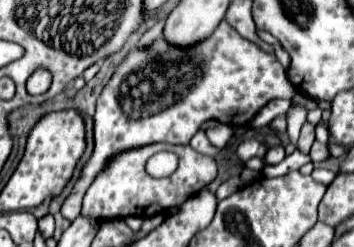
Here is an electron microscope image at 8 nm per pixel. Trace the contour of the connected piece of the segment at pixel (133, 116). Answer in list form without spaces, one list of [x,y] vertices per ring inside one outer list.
[[[222,20],[216,28],[216,32],[200,44],[192,44],[192,48],[176,48],[170,46],[168,40],[162,36],[156,38],[150,46],[144,48],[132,48],[126,58],[120,62],[108,84],[104,86],[94,114],[94,154],[88,160],[88,164],[82,170],[82,178],[74,186],[74,192],[68,196],[68,200],[62,206],[62,216],[70,222],[74,220],[74,214],[80,212],[84,192],[88,190],[88,184],[94,180],[94,176],[104,168],[106,160],[114,154],[146,146],[152,142],[168,142],[168,144],[188,144],[190,138],[200,130],[200,126],[206,120],[218,120],[222,124],[228,124],[232,128],[246,126],[262,106],[266,106],[274,98],[292,98],[294,86],[286,78],[286,70],[282,64],[262,52],[254,42],[248,42],[242,38],[226,20]]]

